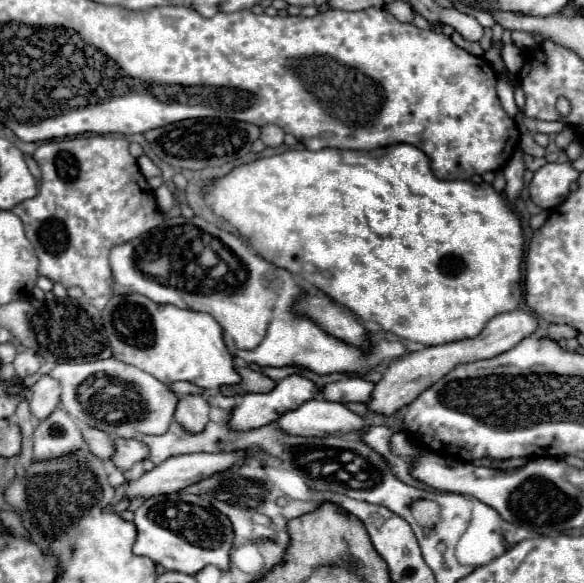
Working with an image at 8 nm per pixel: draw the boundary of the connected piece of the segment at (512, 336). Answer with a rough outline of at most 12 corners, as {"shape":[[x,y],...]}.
{"shape":[[526,309],[478,337],[426,347],[388,365],[368,411],[394,415],[458,363],[496,357],[538,329]]}

